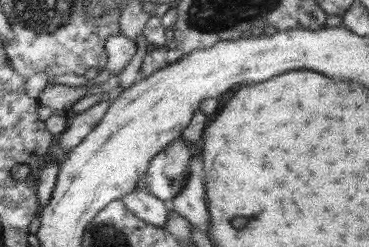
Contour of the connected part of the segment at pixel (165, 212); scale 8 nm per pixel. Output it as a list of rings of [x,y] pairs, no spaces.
[[[147,188],[134,189],[123,198],[124,204],[142,220],[160,228],[165,228],[169,219],[170,208],[165,201],[152,194]]]

